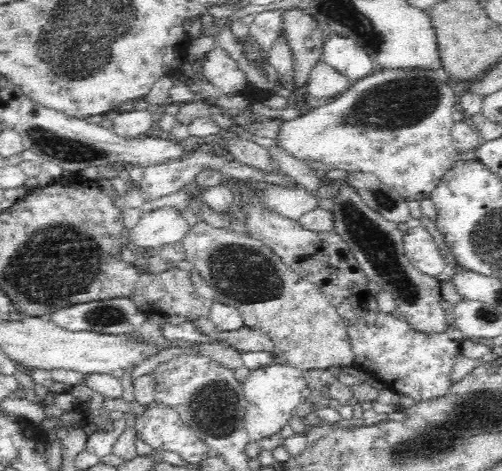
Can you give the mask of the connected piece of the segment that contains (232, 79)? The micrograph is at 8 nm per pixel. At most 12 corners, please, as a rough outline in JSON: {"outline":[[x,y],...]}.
{"outline":[[225,50],[203,58],[203,75],[218,89],[248,89],[245,73]]}

